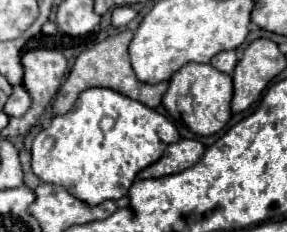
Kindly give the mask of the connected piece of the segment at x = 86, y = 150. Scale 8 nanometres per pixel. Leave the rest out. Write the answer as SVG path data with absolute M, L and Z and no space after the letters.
M89 88L77 98L75 106L67 114L55 116L51 120L51 126L35 136L31 148L33 172L35 176L39 176L41 182L63 186L75 198L97 206L105 200L119 200L121 196L125 196L137 174L149 164L157 162L163 156L165 148L177 140L177 128L157 110L147 108L145 104L109 88Z

